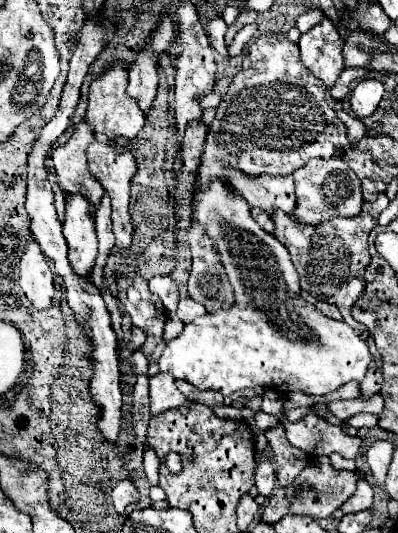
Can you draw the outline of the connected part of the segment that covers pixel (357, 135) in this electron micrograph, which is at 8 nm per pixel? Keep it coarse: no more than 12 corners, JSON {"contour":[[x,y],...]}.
{"contour":[[338,111],[338,117],[348,125],[348,139],[352,143],[366,135],[360,119],[348,111]]}

